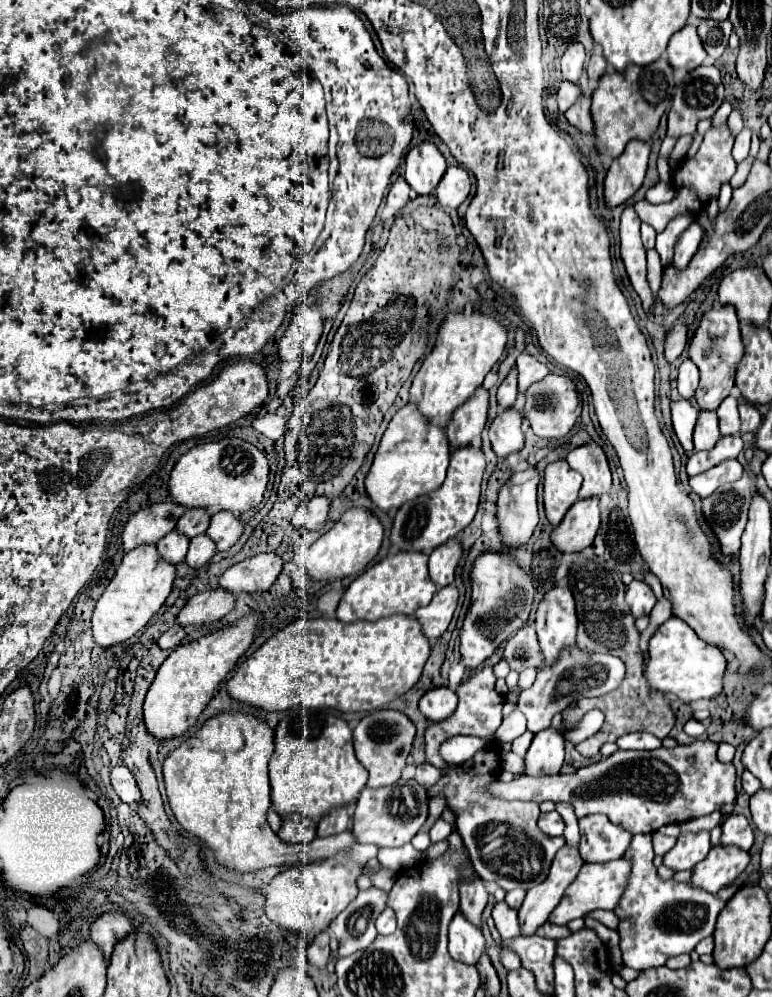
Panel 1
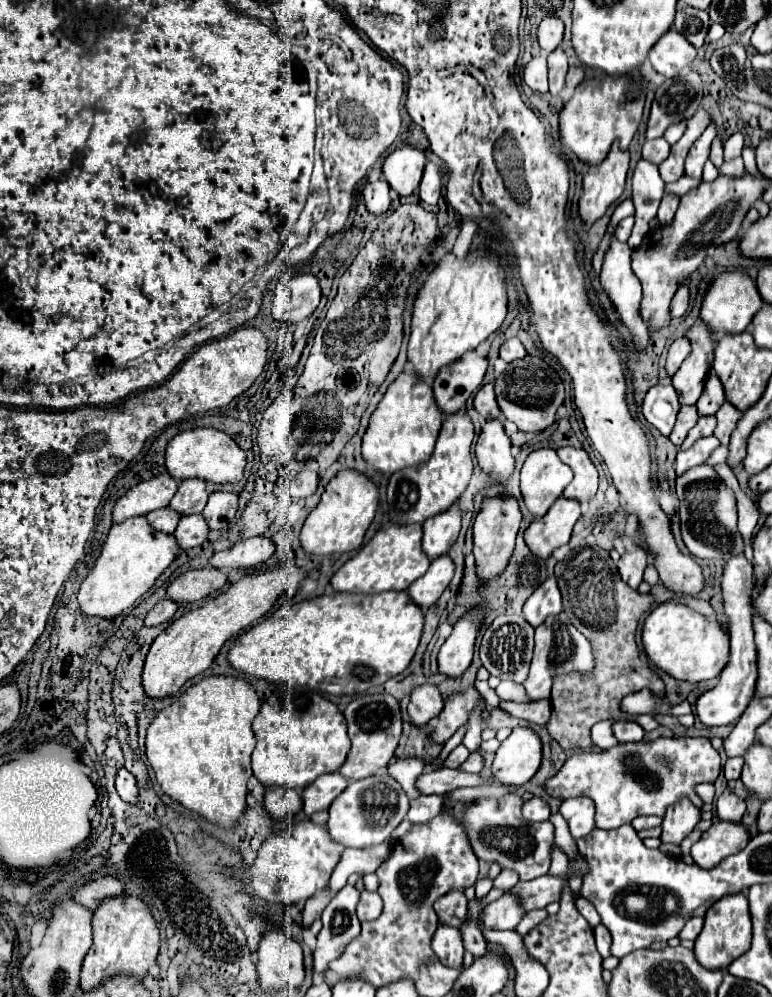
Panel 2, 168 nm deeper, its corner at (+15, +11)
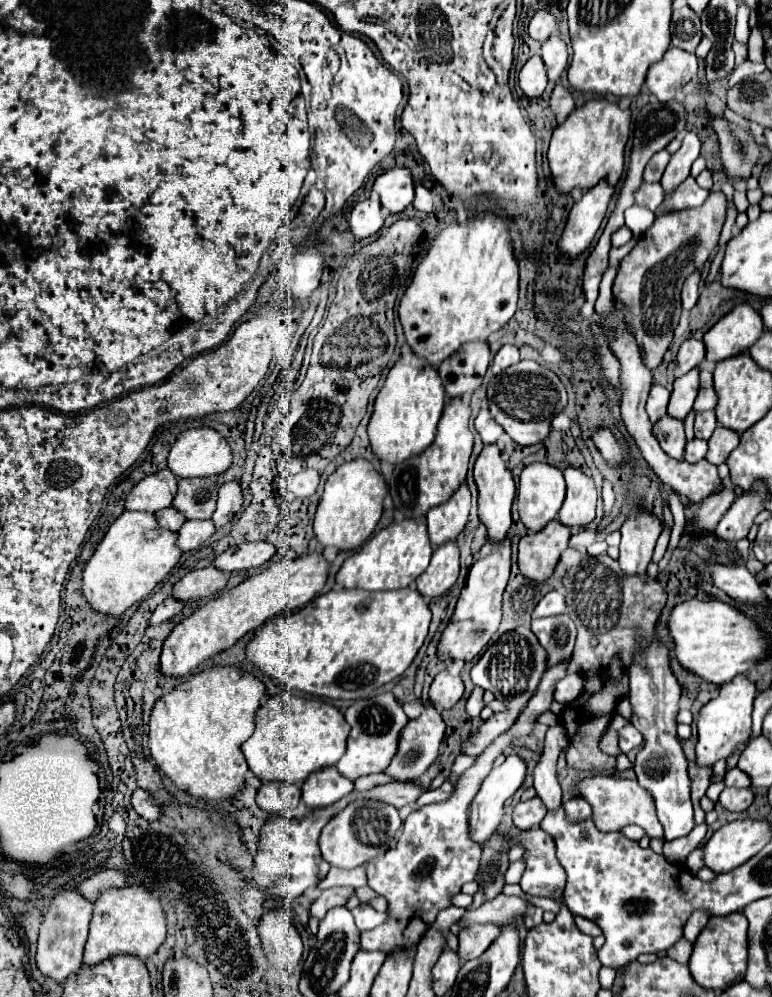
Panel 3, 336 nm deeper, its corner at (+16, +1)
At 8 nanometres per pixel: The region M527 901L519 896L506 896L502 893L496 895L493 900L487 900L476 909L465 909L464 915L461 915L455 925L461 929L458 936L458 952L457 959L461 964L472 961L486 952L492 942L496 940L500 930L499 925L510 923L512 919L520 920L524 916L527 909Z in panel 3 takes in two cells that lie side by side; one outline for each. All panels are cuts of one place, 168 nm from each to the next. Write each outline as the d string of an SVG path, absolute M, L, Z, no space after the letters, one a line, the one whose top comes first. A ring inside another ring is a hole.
M502 893L493 900L487 900L476 909L465 909L455 925L461 930L476 925L504 925L512 919L520 920L527 909L527 901L519 896L506 896Z
M476 925L471 929L461 930L458 936L457 959L461 964L472 961L486 952L496 940L499 925Z

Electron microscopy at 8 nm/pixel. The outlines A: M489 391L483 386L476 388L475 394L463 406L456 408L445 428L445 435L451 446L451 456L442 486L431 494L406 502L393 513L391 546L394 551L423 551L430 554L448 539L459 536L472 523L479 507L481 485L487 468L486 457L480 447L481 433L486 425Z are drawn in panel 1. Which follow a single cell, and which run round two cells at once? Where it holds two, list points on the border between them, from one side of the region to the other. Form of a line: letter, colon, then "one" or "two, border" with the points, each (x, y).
A: two, border (479, 445), (467, 444), (457, 446), (452, 451)

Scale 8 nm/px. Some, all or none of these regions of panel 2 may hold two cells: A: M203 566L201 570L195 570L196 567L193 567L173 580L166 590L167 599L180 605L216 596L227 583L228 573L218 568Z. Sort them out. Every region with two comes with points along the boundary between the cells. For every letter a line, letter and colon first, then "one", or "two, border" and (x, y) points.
A: one

